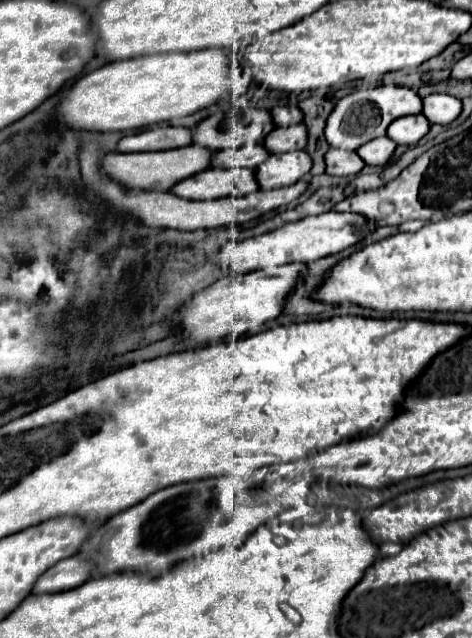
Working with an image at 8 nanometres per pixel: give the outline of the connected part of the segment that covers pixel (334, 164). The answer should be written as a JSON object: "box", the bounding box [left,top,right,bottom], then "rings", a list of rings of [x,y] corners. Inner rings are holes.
{"box":[325,147,365,177],"rings":[[[337,147],[329,148],[329,153],[325,155],[325,163],[327,163],[325,173],[327,175],[337,175],[337,177],[357,175],[365,167],[365,161],[359,157],[357,151],[337,149]]]}

